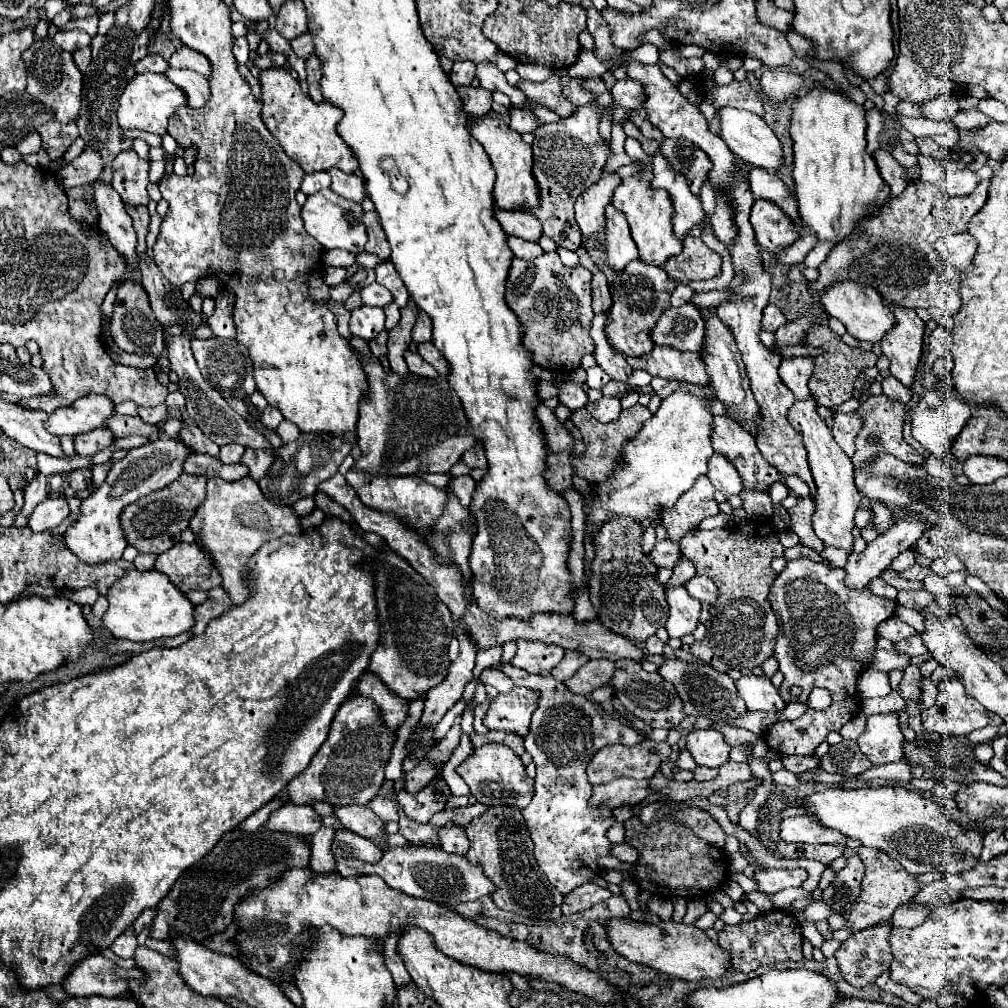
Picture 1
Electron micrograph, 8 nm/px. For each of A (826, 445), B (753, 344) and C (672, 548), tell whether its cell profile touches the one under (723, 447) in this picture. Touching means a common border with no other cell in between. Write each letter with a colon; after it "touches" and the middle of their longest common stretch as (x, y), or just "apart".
A: apart
B: touches (767, 460)
C: apart

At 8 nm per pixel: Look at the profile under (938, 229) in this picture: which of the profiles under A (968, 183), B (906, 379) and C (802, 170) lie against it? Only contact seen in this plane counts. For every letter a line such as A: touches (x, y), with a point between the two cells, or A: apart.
A: touches (956, 195)
B: touches (901, 305)
C: touches (862, 219)

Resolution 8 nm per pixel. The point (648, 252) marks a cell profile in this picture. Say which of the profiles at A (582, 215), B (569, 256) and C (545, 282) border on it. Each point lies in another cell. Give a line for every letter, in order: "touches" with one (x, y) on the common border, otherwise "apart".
A: touches (613, 192)
B: apart
C: apart

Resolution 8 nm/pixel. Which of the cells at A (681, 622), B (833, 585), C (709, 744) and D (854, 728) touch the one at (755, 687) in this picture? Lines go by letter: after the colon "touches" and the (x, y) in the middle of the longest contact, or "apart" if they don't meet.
A: apart
B: touches (781, 697)
C: apart
D: apart

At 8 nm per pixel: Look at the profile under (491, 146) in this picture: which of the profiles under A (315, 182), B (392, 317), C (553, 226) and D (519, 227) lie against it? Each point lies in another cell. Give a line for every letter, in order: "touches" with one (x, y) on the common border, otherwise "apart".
A: apart
B: apart
C: touches (533, 179)
D: touches (507, 209)

